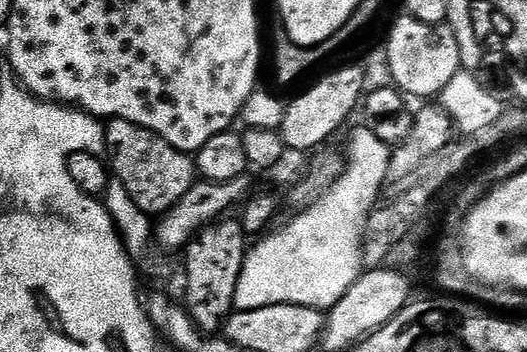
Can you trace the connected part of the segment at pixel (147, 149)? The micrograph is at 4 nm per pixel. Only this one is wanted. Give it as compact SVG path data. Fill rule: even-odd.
M115 117L104 125L107 137L105 160L112 177L124 185L133 203L149 215L166 213L194 186L196 161L193 156L174 149L160 135L132 123L128 119Z

